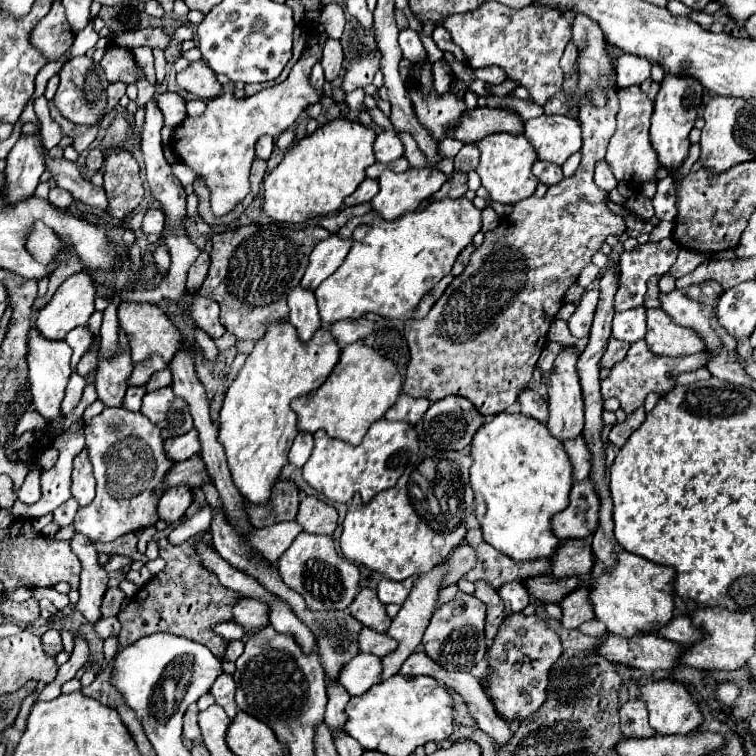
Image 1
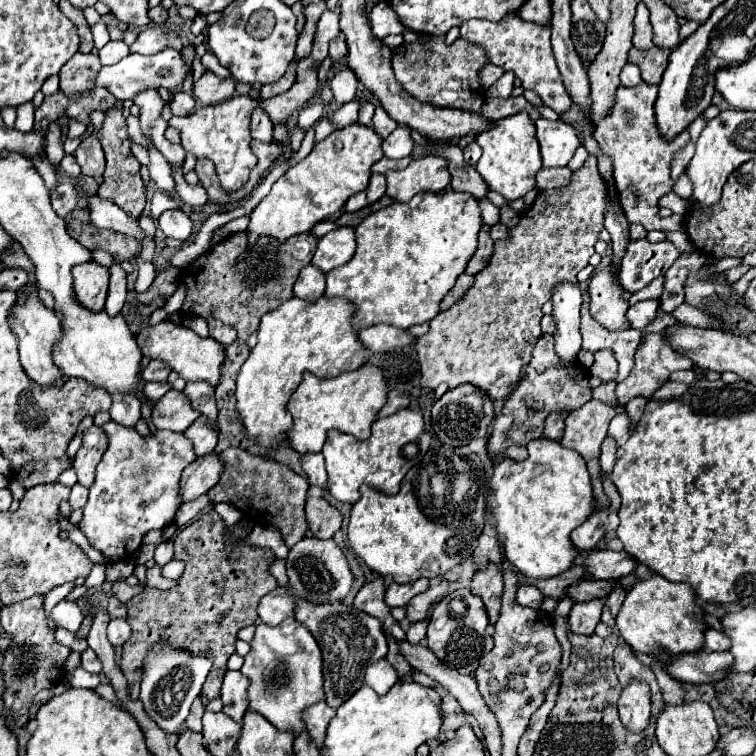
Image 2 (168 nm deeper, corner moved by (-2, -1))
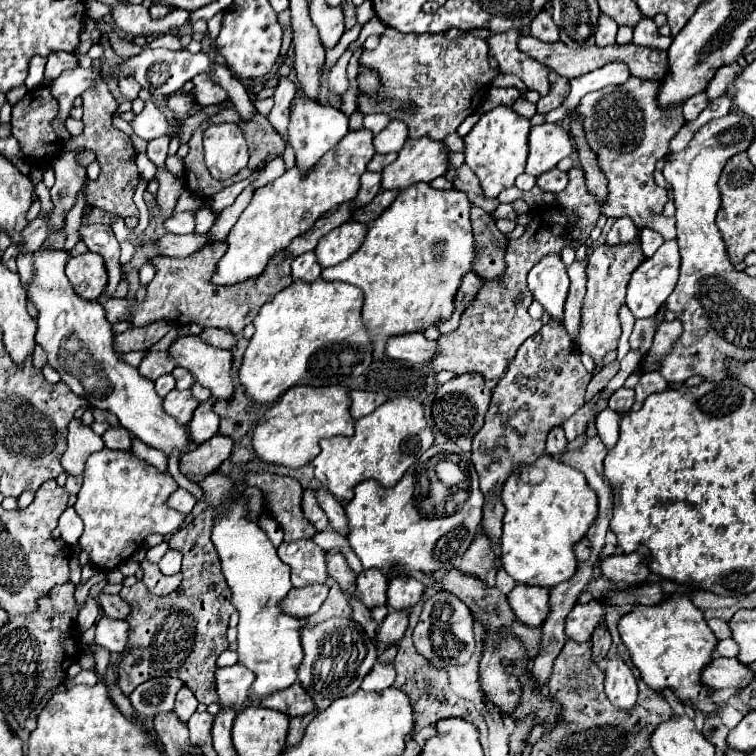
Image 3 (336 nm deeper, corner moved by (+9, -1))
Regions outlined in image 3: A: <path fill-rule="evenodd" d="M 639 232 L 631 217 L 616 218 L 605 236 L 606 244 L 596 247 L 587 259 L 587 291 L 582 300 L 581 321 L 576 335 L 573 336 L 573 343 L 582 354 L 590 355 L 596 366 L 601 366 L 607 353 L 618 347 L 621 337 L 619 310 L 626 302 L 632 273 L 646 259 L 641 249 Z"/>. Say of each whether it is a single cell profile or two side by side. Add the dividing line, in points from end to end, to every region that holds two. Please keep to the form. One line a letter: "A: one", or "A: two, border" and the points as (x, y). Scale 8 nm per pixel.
A: two, border (637, 237), (620, 244), (606, 244)

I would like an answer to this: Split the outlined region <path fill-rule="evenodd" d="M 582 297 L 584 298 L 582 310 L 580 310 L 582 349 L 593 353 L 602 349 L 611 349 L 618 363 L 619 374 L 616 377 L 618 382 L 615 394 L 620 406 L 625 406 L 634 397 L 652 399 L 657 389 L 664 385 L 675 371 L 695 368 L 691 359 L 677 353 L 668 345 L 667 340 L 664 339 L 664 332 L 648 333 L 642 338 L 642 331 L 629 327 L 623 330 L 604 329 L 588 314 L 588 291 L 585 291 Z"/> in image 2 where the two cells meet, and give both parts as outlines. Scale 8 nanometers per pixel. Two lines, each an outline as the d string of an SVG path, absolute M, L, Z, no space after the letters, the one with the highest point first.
M585 291L582 297L584 298L580 310L582 349L593 353L602 349L611 349L618 363L619 374L616 381L624 381L635 365L635 355L641 344L642 331L629 327L623 330L604 329L588 314L588 291Z
M664 332L660 333L648 333L646 337L642 338L641 344L639 344L638 350L635 355L635 365L631 374L624 381L617 382L615 388L615 394L620 406L625 406L626 403L631 402L634 397L641 397L647 400L652 399L653 394L659 389L665 382L669 380L669 376L675 371L689 370L695 368L691 359L677 353L664 339Z

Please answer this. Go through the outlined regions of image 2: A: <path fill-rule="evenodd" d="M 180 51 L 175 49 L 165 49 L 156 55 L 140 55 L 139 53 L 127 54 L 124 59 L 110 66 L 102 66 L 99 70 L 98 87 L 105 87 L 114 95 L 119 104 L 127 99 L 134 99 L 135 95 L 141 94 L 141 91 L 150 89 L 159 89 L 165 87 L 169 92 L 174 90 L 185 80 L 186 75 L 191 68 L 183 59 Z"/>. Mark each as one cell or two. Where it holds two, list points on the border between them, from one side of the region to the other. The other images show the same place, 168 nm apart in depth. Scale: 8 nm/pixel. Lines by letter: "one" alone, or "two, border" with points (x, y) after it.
A: one

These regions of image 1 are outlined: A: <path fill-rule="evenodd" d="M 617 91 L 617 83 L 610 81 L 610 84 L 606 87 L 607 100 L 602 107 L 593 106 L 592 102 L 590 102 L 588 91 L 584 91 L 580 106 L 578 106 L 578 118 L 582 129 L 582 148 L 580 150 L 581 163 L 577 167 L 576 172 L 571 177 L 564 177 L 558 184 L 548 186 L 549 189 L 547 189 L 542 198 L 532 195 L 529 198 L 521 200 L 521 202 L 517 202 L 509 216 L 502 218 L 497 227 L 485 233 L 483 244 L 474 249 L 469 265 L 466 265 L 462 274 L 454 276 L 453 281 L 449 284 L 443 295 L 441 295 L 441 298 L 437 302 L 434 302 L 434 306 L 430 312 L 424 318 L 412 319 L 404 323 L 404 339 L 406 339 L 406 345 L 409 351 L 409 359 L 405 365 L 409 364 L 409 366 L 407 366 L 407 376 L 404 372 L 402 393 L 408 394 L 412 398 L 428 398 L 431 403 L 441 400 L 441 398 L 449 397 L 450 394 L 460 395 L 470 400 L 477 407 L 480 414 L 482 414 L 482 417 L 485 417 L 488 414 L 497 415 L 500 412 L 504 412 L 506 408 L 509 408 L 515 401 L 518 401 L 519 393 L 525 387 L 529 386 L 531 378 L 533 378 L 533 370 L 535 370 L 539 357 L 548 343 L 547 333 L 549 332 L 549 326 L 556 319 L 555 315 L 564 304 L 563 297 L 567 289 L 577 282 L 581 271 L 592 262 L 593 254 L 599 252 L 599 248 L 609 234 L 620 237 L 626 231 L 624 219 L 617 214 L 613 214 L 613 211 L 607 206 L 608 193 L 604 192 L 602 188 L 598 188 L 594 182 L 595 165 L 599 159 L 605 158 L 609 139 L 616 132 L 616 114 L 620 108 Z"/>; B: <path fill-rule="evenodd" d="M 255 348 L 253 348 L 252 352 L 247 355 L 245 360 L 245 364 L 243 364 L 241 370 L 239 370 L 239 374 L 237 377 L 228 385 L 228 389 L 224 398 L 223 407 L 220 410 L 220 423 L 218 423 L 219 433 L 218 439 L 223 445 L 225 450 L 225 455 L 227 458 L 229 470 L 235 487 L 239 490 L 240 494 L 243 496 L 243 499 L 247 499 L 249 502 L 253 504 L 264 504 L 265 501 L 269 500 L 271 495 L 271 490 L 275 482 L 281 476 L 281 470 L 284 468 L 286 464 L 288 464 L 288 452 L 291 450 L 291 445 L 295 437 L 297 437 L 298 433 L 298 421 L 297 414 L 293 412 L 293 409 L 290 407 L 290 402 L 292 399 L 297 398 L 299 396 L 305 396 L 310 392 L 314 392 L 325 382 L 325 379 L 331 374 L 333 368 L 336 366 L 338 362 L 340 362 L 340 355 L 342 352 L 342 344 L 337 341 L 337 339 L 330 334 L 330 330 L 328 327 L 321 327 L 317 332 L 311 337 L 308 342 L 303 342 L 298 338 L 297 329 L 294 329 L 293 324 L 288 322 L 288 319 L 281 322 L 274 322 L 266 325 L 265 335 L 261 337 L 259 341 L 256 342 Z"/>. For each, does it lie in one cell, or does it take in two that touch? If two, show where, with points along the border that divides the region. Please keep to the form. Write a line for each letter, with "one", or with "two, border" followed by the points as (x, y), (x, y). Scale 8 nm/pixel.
A: one
B: one

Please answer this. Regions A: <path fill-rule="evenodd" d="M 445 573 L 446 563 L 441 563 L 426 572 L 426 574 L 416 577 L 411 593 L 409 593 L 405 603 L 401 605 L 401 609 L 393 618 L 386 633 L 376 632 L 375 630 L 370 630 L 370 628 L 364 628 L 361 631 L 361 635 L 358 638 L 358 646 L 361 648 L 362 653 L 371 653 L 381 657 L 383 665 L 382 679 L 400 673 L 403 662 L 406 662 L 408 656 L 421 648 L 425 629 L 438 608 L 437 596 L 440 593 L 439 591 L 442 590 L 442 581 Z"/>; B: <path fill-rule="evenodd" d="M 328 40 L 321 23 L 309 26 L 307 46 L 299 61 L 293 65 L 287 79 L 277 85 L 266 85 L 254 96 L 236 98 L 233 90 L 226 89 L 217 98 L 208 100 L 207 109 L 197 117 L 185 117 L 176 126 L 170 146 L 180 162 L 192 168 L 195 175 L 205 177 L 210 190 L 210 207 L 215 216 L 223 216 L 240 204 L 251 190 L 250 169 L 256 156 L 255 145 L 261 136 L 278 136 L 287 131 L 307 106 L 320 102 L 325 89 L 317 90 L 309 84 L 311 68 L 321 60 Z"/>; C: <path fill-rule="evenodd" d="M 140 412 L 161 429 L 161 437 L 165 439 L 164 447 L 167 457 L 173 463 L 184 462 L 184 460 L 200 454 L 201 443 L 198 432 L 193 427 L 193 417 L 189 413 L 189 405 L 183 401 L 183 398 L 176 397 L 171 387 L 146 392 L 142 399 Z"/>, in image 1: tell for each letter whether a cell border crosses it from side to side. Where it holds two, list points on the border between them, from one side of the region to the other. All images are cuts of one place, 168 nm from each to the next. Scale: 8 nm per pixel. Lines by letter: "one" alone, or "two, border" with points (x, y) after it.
A: two, border (385, 633), (397, 642), (397, 646), (381, 658)
B: one
C: two, border (193, 428), (180, 435), (174, 435), (165, 439)

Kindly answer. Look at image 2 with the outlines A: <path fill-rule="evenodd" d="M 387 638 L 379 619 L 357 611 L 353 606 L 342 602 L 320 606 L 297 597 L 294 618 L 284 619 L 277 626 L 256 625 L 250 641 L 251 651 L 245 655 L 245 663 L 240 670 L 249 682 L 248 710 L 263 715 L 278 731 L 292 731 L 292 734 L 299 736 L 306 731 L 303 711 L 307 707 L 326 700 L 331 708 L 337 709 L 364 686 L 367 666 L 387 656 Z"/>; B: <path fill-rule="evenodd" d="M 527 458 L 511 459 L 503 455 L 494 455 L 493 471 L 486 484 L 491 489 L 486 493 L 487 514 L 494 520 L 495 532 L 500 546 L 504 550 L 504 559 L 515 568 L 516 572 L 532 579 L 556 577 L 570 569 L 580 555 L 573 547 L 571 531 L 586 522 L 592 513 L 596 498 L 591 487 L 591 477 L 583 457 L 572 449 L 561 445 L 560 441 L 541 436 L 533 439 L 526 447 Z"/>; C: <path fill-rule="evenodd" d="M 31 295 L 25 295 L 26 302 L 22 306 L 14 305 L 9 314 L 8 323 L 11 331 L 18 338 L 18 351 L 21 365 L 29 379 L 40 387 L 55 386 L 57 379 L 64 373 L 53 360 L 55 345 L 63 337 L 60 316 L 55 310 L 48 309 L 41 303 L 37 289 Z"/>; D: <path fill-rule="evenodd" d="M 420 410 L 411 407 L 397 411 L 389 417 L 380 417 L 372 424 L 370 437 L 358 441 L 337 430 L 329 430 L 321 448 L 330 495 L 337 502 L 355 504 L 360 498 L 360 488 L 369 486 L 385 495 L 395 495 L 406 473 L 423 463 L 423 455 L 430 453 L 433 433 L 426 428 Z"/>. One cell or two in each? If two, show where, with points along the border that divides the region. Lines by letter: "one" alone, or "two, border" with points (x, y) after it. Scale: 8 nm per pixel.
A: two, border (293, 618), (305, 627), (320, 649), (326, 699)
B: one
C: one
D: one

